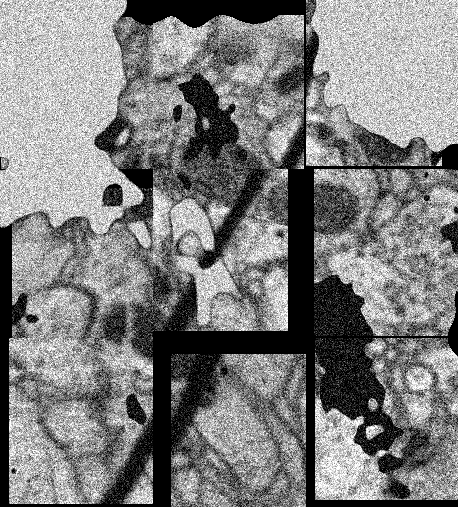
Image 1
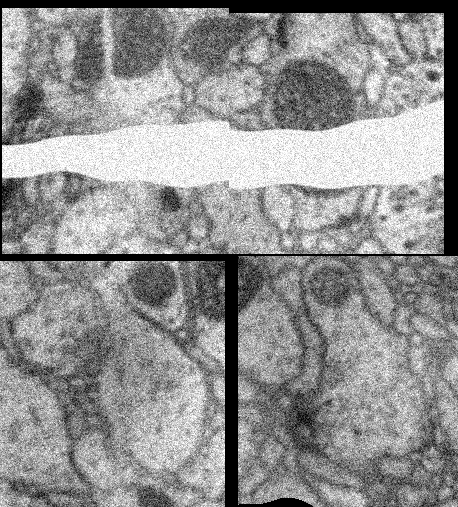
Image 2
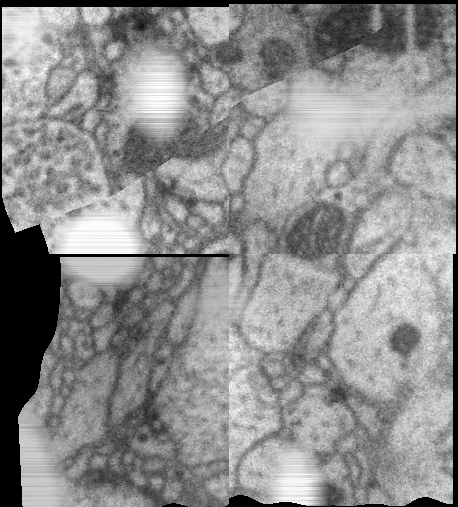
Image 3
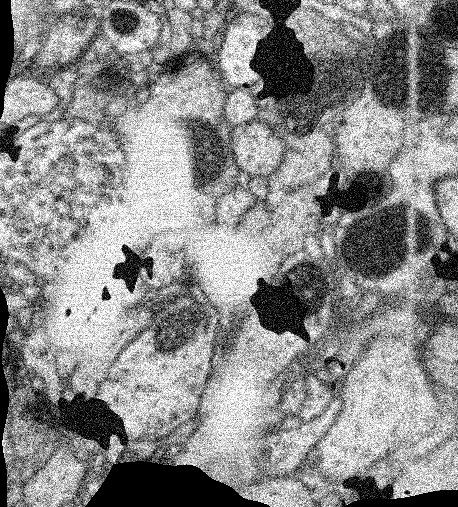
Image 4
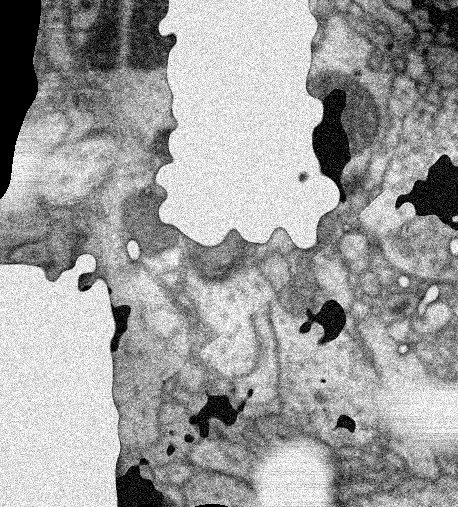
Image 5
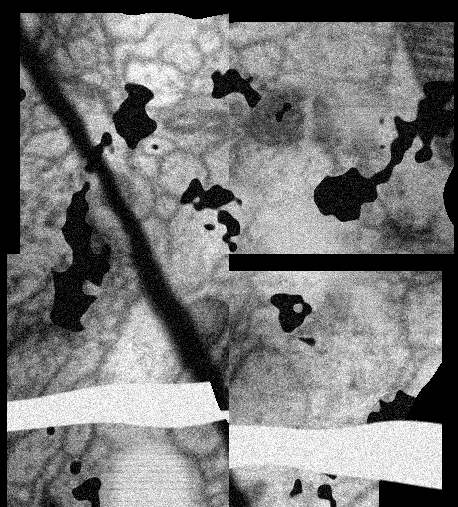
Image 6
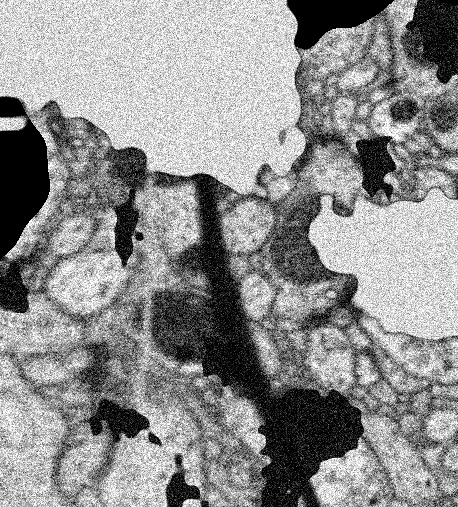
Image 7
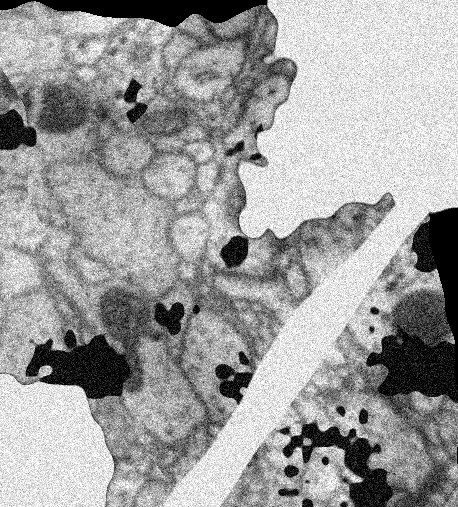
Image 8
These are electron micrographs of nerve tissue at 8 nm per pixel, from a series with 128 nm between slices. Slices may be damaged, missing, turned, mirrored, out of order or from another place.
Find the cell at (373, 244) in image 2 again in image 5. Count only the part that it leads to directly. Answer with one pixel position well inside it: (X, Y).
(354, 250)

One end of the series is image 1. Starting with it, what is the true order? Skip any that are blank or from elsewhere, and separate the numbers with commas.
1, 4, 7, 5, 2, 3, 6, 8

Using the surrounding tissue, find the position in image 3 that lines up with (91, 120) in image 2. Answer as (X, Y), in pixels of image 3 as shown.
(431, 109)

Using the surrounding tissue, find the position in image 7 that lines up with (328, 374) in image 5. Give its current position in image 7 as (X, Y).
(338, 479)

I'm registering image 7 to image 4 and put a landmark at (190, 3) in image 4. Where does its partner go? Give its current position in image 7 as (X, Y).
(326, 92)

